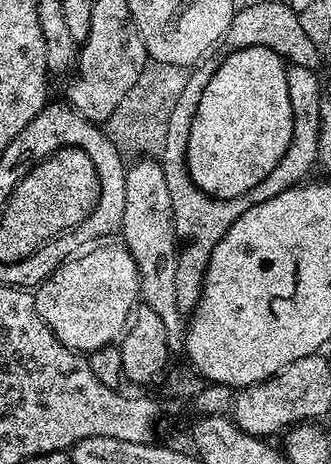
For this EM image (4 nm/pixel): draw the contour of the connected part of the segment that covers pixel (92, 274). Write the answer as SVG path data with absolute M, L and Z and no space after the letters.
M102 244L69 259L36 287L35 308L51 332L68 350L92 352L112 346L125 333L134 306L139 302L141 281L137 265L124 245Z

